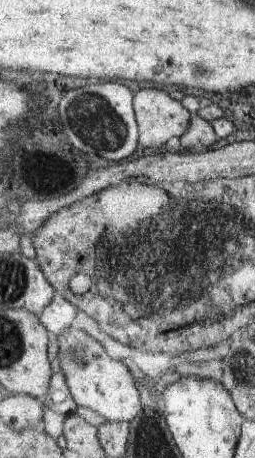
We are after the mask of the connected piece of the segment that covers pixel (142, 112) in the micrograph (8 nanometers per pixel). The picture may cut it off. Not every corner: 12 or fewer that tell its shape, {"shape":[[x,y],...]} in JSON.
{"shape":[[158,88],[134,97],[139,144],[164,148],[193,113]]}

